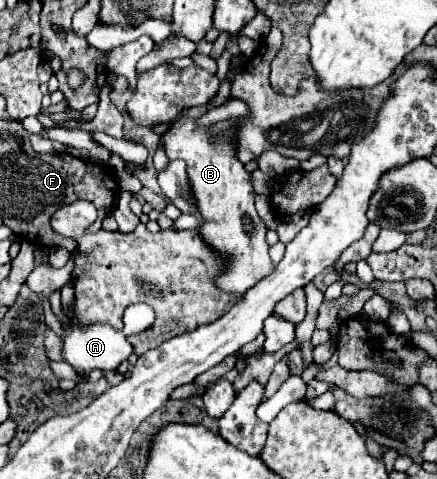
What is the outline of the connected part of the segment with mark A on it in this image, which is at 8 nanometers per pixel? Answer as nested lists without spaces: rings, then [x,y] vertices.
[[[64,313],[68,317],[68,327],[62,325],[64,339],[62,339],[62,357],[68,365],[74,367],[74,371],[80,377],[80,383],[88,381],[88,373],[92,369],[102,369],[102,371],[116,371],[122,361],[126,361],[132,355],[132,345],[128,343],[126,335],[122,331],[116,331],[110,325],[104,323],[90,323],[82,325],[76,321],[74,313]]]

